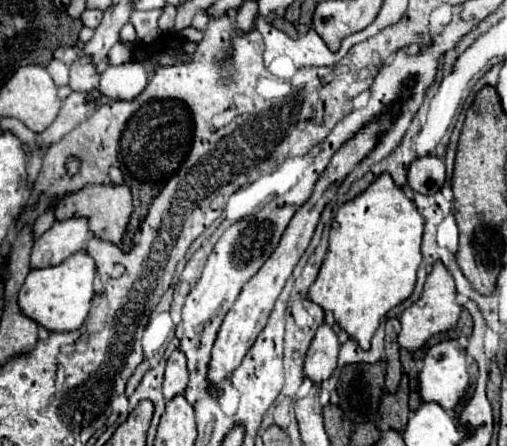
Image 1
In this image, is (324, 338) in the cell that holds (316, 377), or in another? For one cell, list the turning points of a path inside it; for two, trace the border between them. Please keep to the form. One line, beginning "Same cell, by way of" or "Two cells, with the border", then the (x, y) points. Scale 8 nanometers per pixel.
Same cell, by way of (331, 358)

